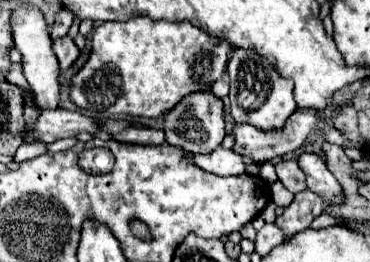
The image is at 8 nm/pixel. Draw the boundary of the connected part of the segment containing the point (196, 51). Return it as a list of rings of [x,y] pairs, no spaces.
[[[148,16],[130,18],[128,22],[102,22],[92,32],[92,50],[86,64],[70,80],[70,100],[92,114],[92,118],[108,118],[112,114],[128,114],[142,118],[156,118],[166,114],[184,96],[196,90],[208,90],[226,70],[230,44],[220,42],[204,30],[192,26],[188,20],[168,22],[152,20]]]

